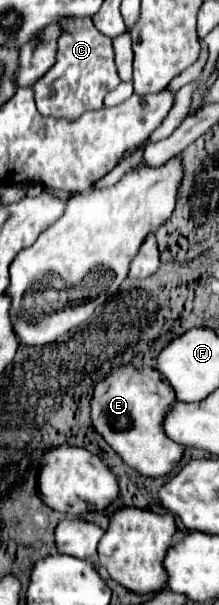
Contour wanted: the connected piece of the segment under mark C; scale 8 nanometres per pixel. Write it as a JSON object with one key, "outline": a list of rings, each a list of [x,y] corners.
{"outline":[[[70,20],[70,24],[62,26],[66,34],[62,34],[58,40],[56,64],[50,68],[50,74],[34,84],[36,108],[42,116],[76,120],[84,112],[102,108],[104,96],[120,84],[120,78],[114,66],[112,40],[100,34],[92,20]]]}

